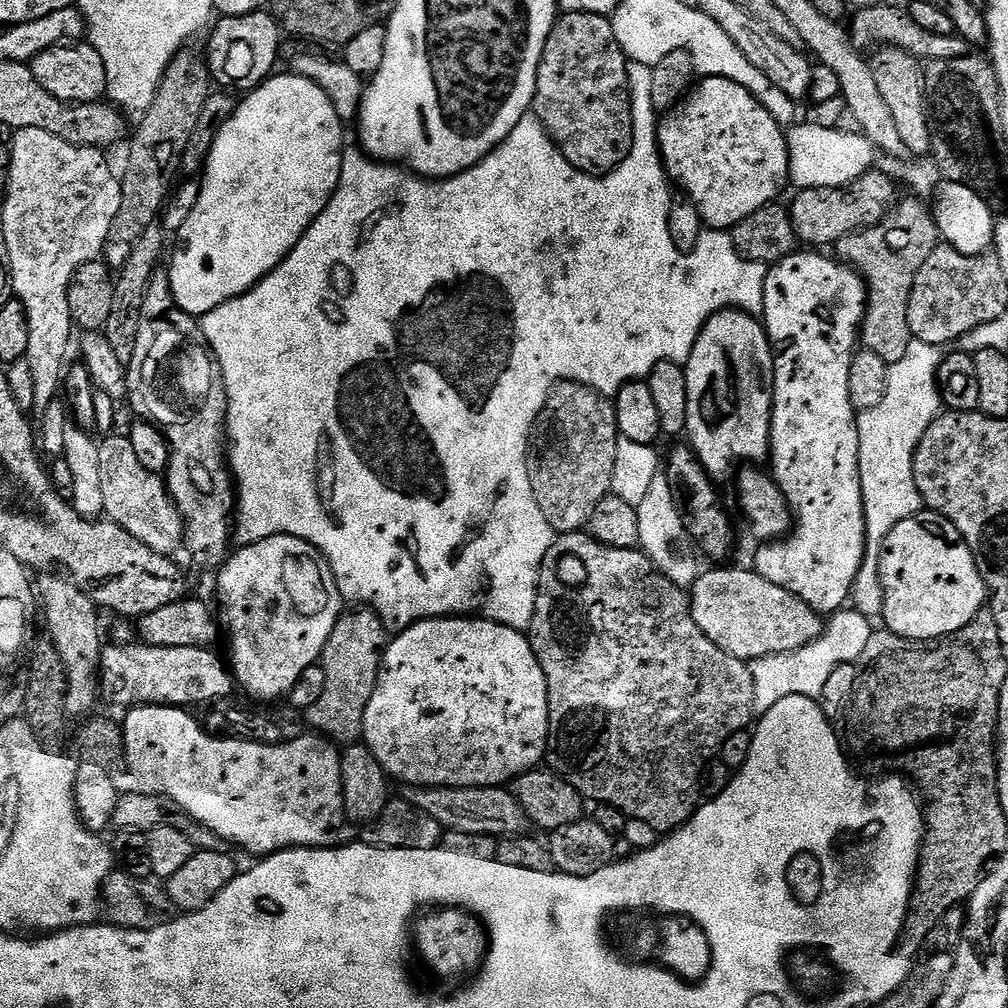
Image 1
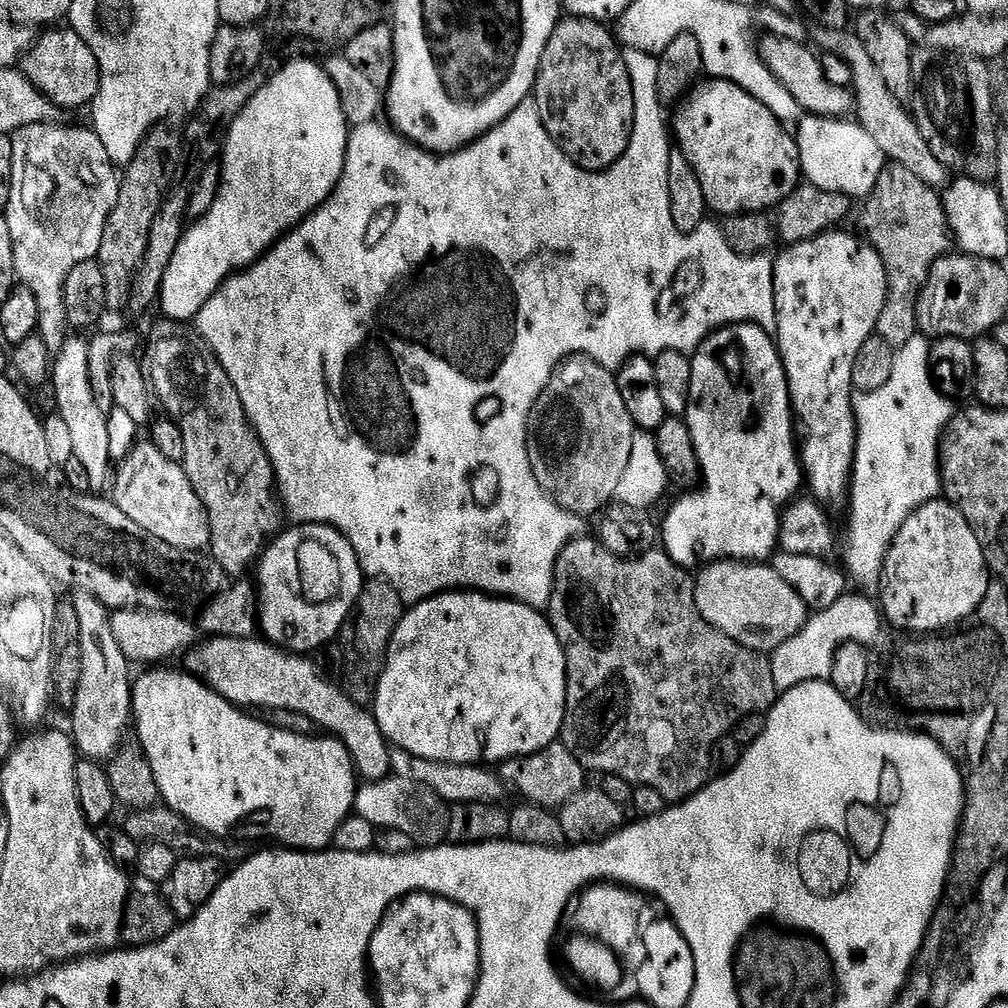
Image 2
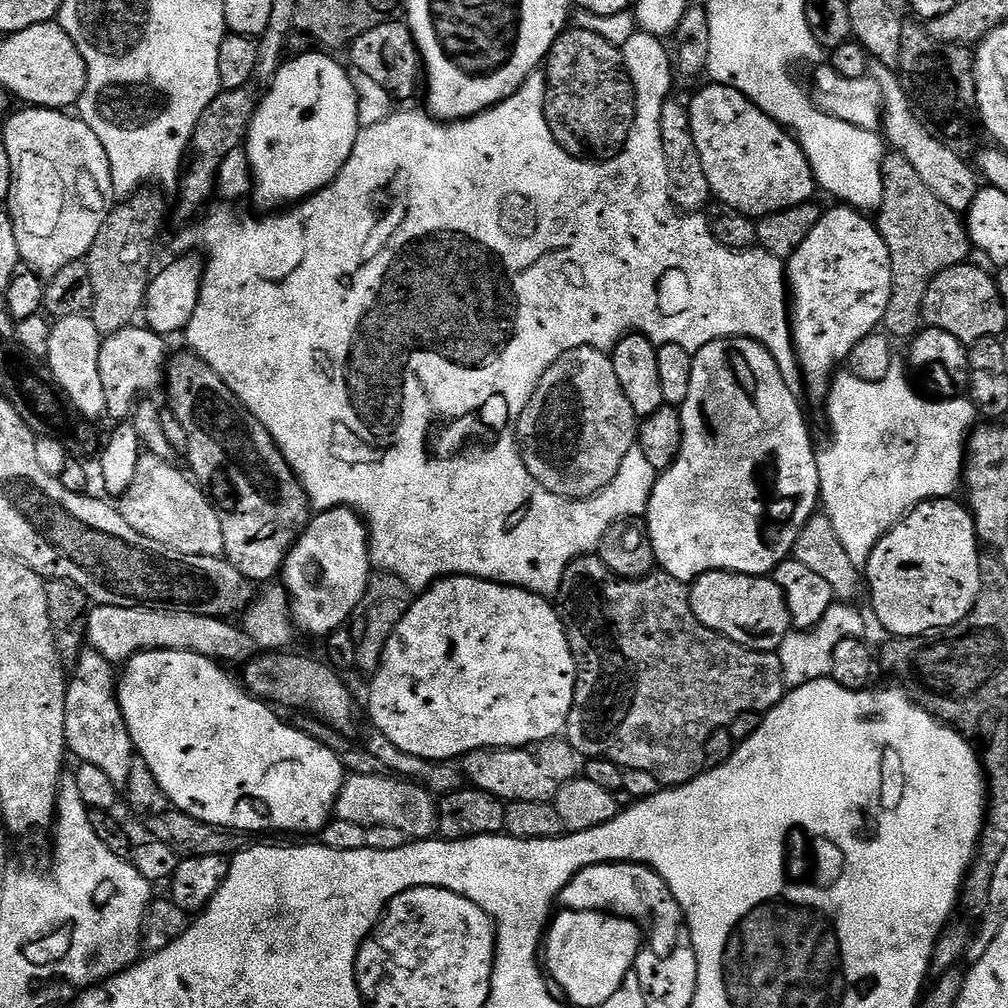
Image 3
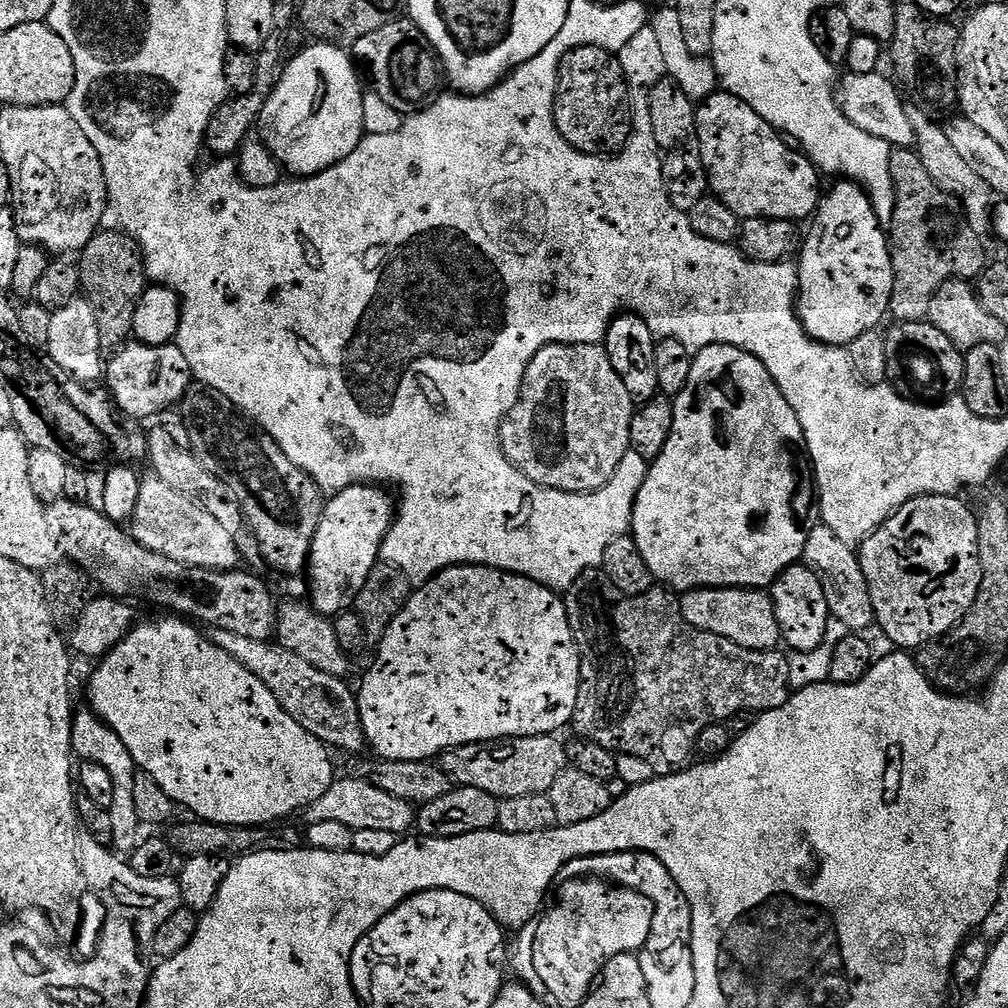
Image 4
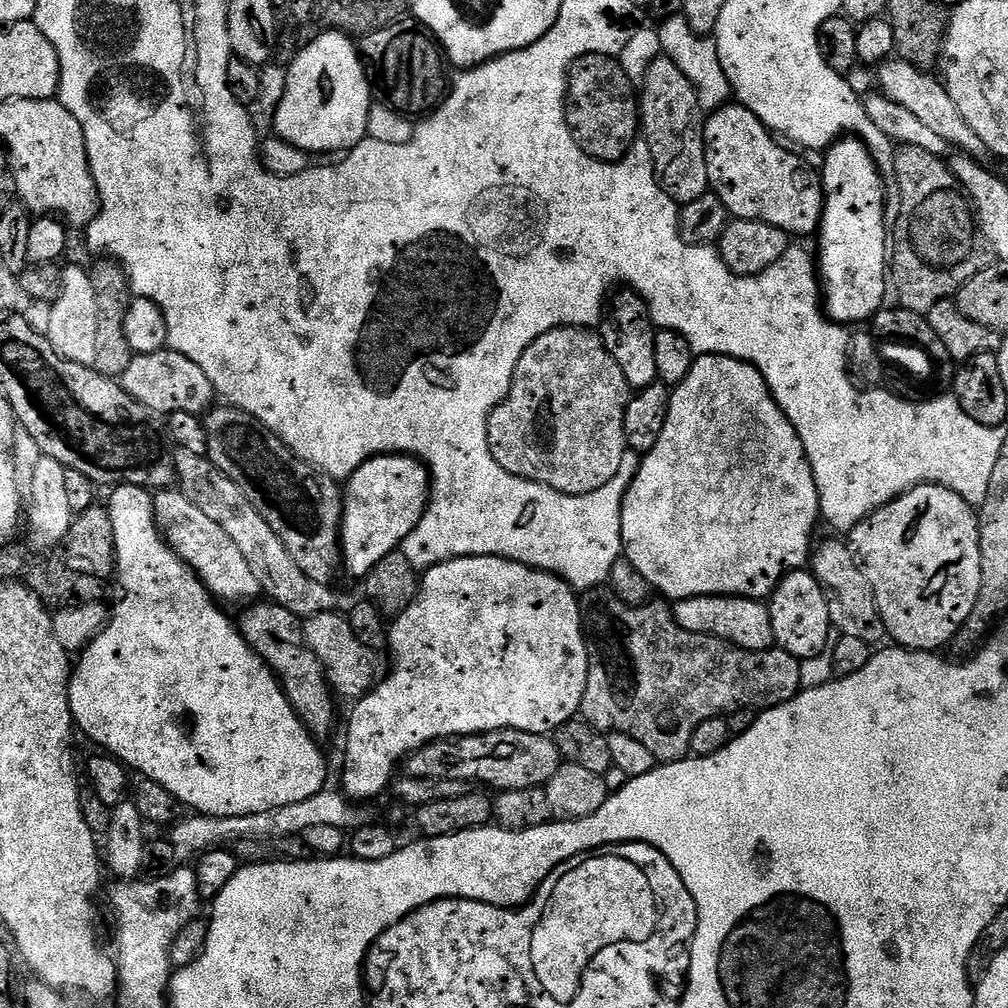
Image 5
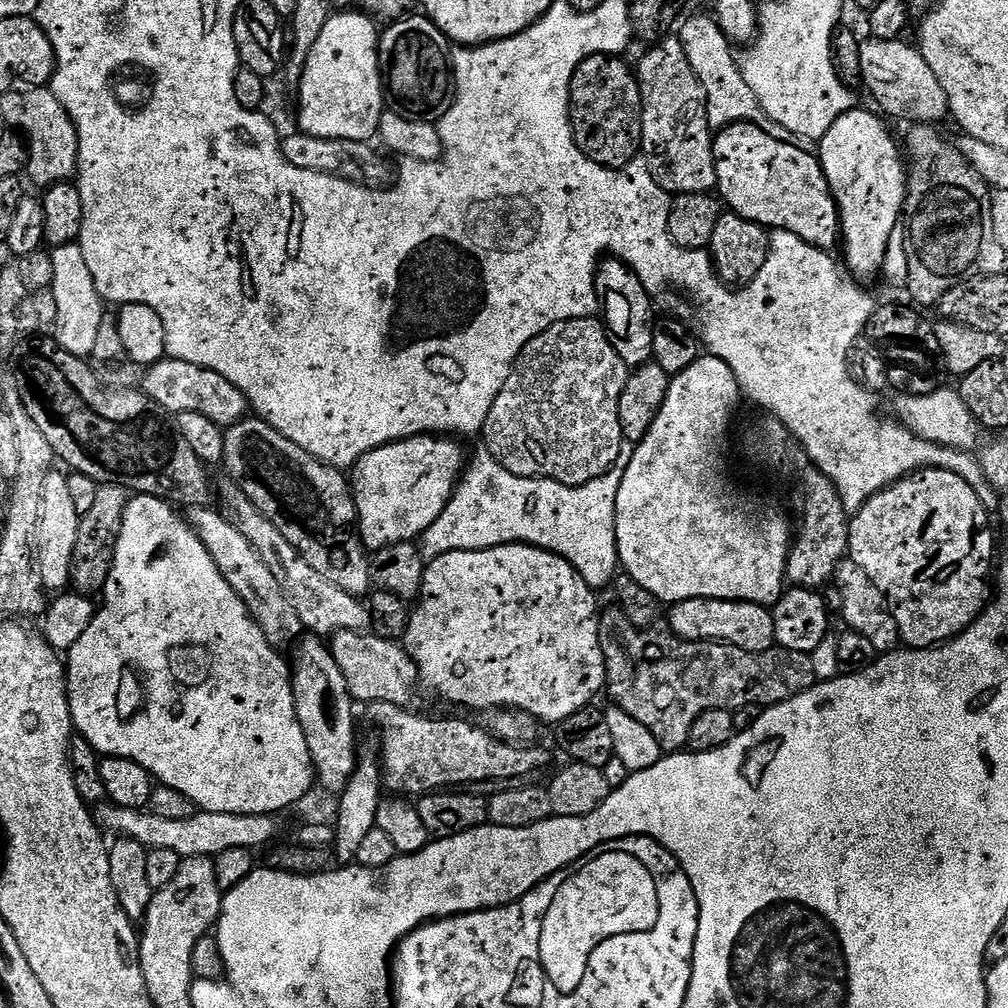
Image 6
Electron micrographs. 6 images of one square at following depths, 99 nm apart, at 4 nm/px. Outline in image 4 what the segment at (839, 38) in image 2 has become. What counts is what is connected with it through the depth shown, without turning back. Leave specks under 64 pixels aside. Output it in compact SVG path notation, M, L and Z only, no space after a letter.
M913 105L906 106L907 117L910 119L911 126L914 127L915 147L920 154L920 161L926 166L926 172L930 174L930 178L938 182L939 188L943 192L953 195L965 204L969 213L969 226L974 230L974 234L978 234L981 238L987 237L993 227L994 193L990 190L986 181L963 161L963 157L959 156L958 150L951 145L943 127L930 120L927 116L929 113L923 107Z

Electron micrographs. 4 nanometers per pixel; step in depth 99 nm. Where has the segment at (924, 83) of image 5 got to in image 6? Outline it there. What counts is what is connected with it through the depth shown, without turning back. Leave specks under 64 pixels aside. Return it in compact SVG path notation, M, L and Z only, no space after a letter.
M903 39L865 40L865 44L861 43L858 48L858 76L862 84L864 80L869 94L876 99L875 107L885 117L912 120L908 122L916 126L939 125L939 120L949 115L948 99L938 78L934 78L934 70L926 66L926 58L922 58L919 47L912 45L911 48L910 45L904 44Z

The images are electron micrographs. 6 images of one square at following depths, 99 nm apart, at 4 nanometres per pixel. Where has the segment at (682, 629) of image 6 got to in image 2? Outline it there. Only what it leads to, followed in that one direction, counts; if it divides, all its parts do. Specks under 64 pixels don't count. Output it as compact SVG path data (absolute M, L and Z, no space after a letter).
M718 560L701 567L694 579L696 605L702 618L755 652L773 653L809 620L810 609L804 599L767 563Z

